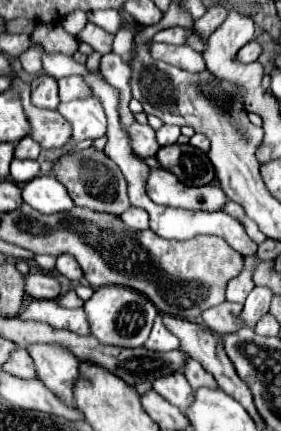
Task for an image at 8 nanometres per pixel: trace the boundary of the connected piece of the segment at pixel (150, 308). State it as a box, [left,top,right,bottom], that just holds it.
[84,285,158,347]

